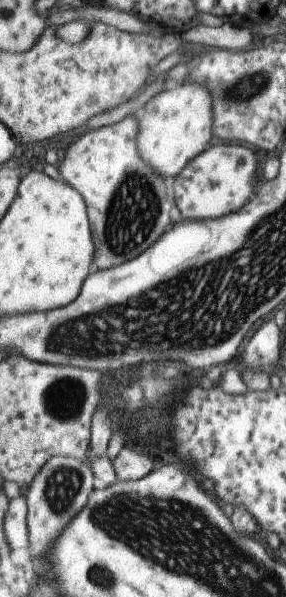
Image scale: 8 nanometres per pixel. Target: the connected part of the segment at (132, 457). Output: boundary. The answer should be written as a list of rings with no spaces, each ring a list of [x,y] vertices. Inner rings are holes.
[[[127,442],[119,454],[111,462],[119,481],[136,481],[150,475],[155,468],[155,462],[137,450],[133,450]]]

